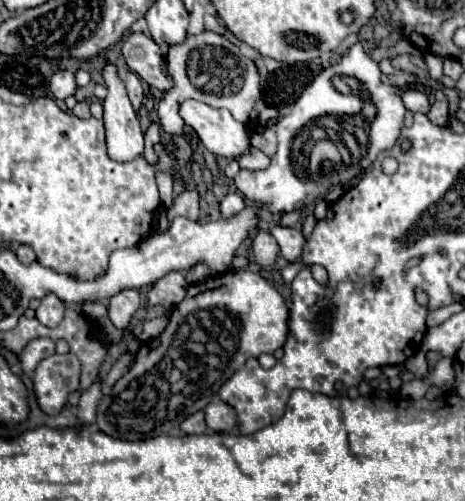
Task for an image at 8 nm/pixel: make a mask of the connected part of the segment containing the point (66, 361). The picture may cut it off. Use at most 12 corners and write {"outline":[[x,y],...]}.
{"outline":[[46,357],[34,371],[34,395],[58,415],[78,389],[80,361]]}

